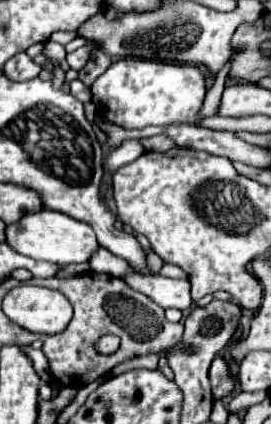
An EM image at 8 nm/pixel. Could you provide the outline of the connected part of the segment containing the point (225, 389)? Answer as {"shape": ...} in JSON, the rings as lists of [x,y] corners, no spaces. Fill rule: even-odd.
{"shape":[[[216,357],[210,365],[210,385],[212,385],[214,399],[222,399],[234,389],[234,379],[230,375],[228,363],[222,357]]]}

